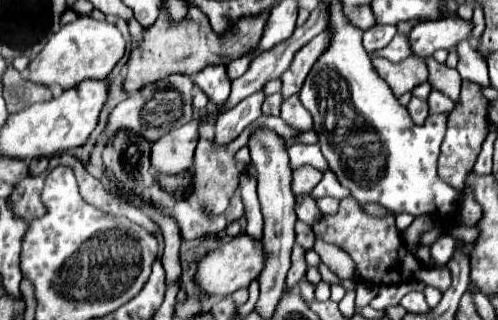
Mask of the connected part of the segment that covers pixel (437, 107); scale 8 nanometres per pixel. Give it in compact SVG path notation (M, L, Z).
M439 91L429 95L429 113L449 113L453 109L453 101Z

